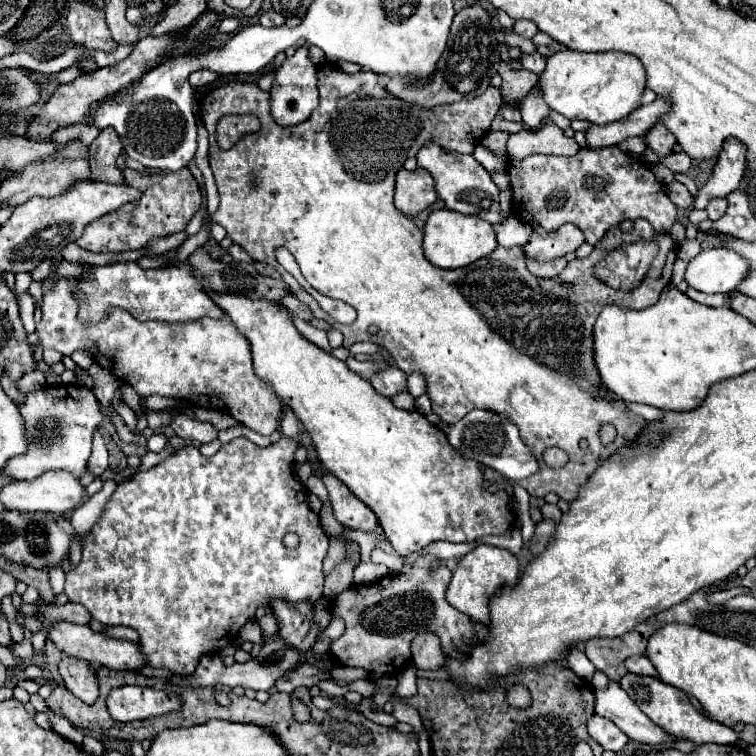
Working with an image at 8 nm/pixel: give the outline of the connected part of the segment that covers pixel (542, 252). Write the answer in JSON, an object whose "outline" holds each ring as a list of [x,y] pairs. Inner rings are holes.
{"outline":[[[563,224],[553,232],[547,232],[543,228],[533,228],[533,234],[523,244],[523,254],[525,258],[545,262],[575,252],[583,242],[585,238],[581,236],[581,230],[573,224]]]}

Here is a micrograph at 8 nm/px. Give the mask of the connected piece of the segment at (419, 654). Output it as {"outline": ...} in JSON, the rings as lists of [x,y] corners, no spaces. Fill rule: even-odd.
{"outline":[[[429,632],[415,636],[411,652],[413,652],[413,664],[421,670],[439,670],[445,666],[445,654],[441,652],[441,644],[437,642],[437,636]]]}

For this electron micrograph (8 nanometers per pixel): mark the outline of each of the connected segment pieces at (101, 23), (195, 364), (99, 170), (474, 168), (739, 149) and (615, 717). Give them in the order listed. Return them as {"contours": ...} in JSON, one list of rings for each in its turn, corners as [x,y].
{"contours":[[[[83,2],[71,4],[65,32],[69,34],[69,38],[75,40],[75,44],[81,44],[85,48],[115,48],[117,46],[107,28],[105,12]]],[[[53,276],[43,280],[43,318],[37,324],[43,348],[53,348],[61,354],[71,354],[77,348],[89,350],[103,368],[109,368],[121,382],[131,384],[141,396],[161,394],[187,404],[221,408],[263,436],[277,430],[281,402],[275,390],[257,378],[251,364],[251,344],[237,332],[229,316],[171,324],[161,320],[139,322],[125,310],[111,310],[111,316],[103,322],[81,324],[77,322],[77,282],[61,278],[51,288]]],[[[105,128],[89,146],[89,164],[91,164],[91,178],[111,184],[123,184],[121,172],[115,166],[115,160],[121,155],[122,143],[111,128]]],[[[427,142],[417,152],[417,168],[423,168],[433,176],[437,194],[449,210],[481,216],[481,218],[489,220],[491,224],[501,224],[505,220],[505,216],[499,208],[499,188],[493,184],[489,172],[473,156],[449,152],[435,142]]],[[[729,138],[723,144],[723,152],[715,164],[715,170],[709,182],[699,190],[693,206],[707,208],[711,198],[727,198],[729,192],[735,192],[741,186],[745,172],[745,146],[739,140]]],[[[609,680],[605,690],[595,690],[595,714],[609,718],[621,728],[631,740],[643,744],[673,742],[673,738],[655,726],[639,708],[629,700],[617,680]]]]}

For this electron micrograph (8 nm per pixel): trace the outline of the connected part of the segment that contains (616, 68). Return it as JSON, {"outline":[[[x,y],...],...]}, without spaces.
{"outline":[[[563,50],[547,58],[545,70],[539,74],[537,88],[547,106],[569,120],[587,120],[591,124],[609,124],[623,120],[639,106],[645,90],[643,64],[621,52],[577,52]]]}

